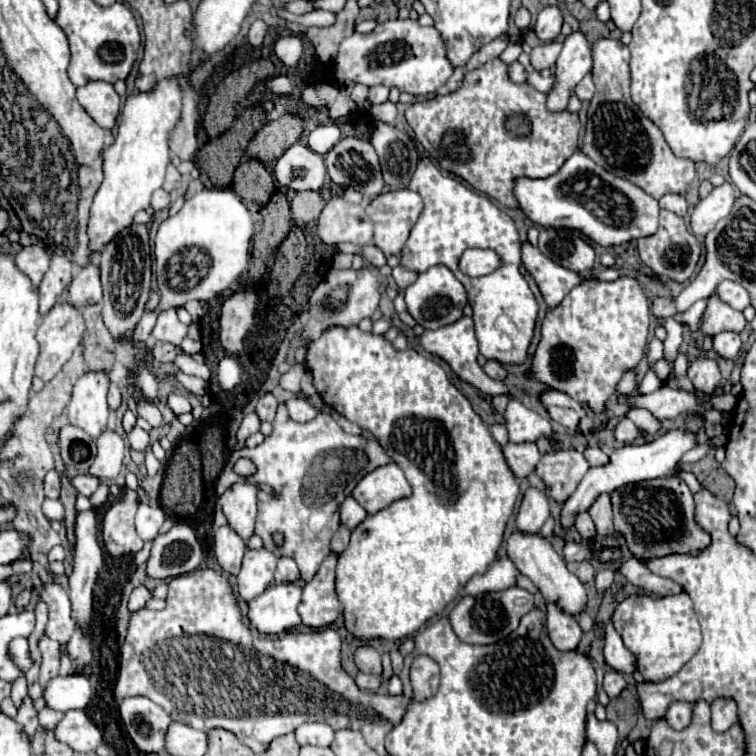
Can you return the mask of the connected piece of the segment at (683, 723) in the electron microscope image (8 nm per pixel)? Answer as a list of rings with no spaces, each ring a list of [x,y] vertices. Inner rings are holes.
[[[676,701],[670,705],[666,717],[664,717],[674,729],[686,729],[692,723],[692,703]]]

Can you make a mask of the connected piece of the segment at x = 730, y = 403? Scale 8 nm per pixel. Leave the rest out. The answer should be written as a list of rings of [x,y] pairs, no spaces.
[[[720,395],[720,397],[712,399],[712,407],[716,407],[716,409],[732,411],[734,405],[736,405],[736,397],[732,397],[732,395]]]

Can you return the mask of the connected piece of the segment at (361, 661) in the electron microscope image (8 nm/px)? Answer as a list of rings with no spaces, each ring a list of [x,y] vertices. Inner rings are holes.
[[[360,647],[354,655],[354,661],[358,665],[358,669],[362,673],[372,673],[372,675],[382,675],[382,661],[380,661],[380,655],[376,649],[372,647]]]

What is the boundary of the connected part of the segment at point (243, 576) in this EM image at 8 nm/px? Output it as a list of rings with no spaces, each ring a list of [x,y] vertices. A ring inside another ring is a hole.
[[[266,547],[246,551],[242,569],[238,573],[238,595],[244,601],[252,601],[272,583],[276,561],[278,557]]]

